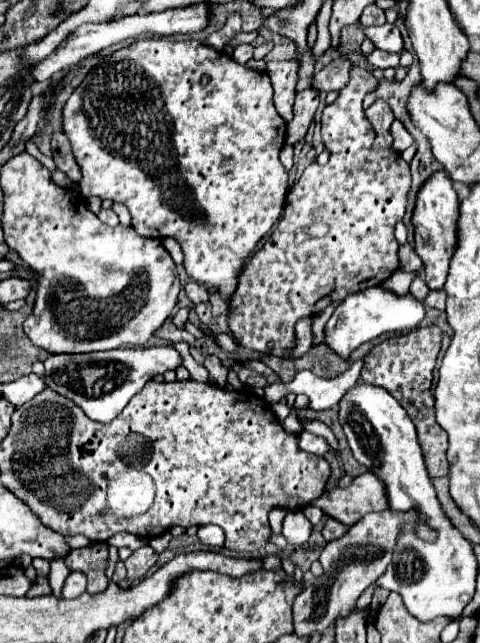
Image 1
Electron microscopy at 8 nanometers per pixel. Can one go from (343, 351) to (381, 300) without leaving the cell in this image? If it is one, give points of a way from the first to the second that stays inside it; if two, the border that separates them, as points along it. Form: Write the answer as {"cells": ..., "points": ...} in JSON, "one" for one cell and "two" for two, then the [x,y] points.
{"cells":"one","points":[[352,318]]}

